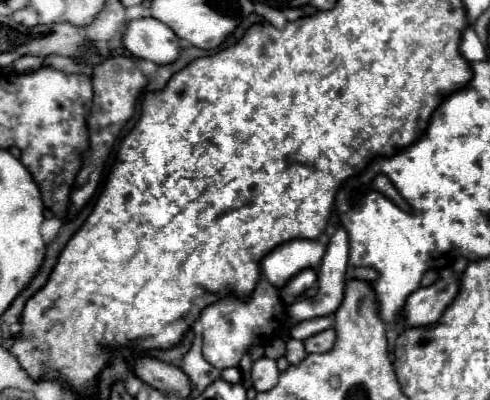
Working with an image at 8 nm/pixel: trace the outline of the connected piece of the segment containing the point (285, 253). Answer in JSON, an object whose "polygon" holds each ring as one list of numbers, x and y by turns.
{"polygon":[[291,240,269,252,261,260,261,270,275,288,283,288,301,270,317,268,323,256,325,246,317,240]]}

